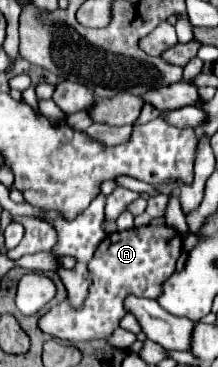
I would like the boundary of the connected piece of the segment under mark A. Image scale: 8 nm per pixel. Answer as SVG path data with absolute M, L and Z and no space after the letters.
M148 224L140 228L134 226L130 230L116 230L112 234L106 234L88 264L88 276L92 284L84 306L78 310L66 298L38 320L40 330L64 342L90 342L110 338L112 332L120 326L120 320L126 316L126 296L132 294L138 298L156 300L162 294L162 284L174 274L180 250L182 236L166 224Z

